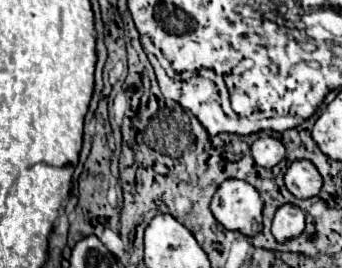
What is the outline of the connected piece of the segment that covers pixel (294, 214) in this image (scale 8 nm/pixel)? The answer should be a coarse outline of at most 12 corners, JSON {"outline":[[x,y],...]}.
{"outline":[[299,207],[277,209],[271,229],[277,243],[299,237],[305,215]]}

